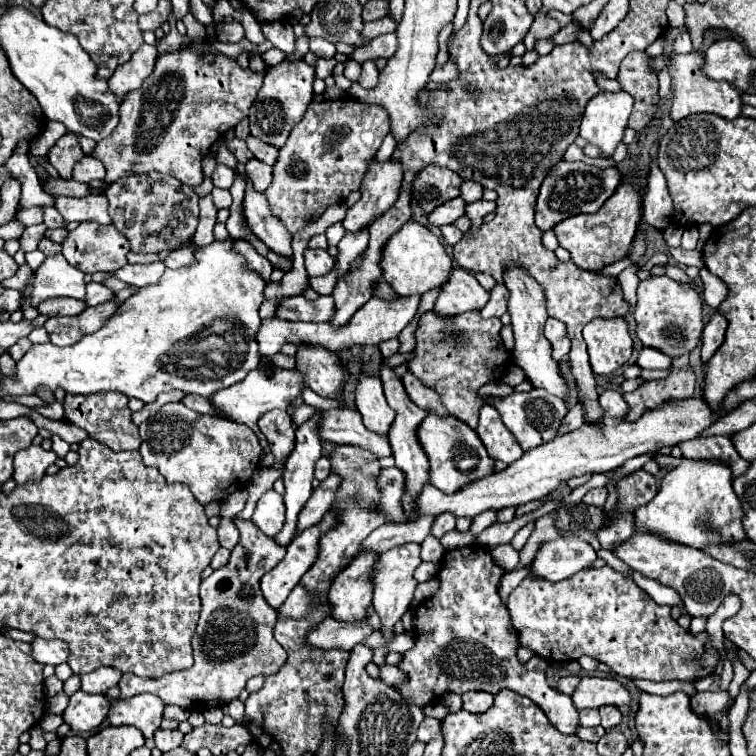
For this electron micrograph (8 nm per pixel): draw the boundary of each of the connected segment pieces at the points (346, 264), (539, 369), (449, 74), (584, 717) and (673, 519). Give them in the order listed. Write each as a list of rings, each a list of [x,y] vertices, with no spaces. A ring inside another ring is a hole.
[[[359,229],[357,233],[345,233],[345,237],[339,241],[337,257],[335,257],[335,271],[337,277],[345,277],[351,271],[351,265],[361,259],[361,255],[367,251],[369,243],[369,229]]]
[[[509,267],[505,273],[505,287],[509,289],[509,313],[511,313],[511,325],[515,333],[515,347],[513,347],[513,357],[515,363],[525,371],[527,379],[533,383],[533,387],[545,389],[547,393],[567,401],[567,381],[561,375],[559,363],[551,357],[553,347],[543,335],[543,321],[549,317],[545,309],[545,297],[543,289],[539,289],[539,283],[531,279],[521,267]]]
[[[449,57],[449,61],[443,65],[443,67],[437,67],[433,73],[431,73],[431,81],[433,83],[445,83],[445,81],[451,81],[451,79],[455,79],[457,77],[457,67],[455,67],[455,63],[451,61],[451,57]]]
[[[581,709],[579,723],[583,727],[597,727],[599,725],[599,711],[597,709]]]
[[[681,457],[679,465],[671,469],[661,481],[659,493],[635,511],[637,531],[657,531],[667,535],[671,541],[703,549],[705,545],[731,541],[745,537],[741,525],[741,503],[731,485],[731,469],[723,461],[701,461]],[[721,535],[721,537],[717,537]]]

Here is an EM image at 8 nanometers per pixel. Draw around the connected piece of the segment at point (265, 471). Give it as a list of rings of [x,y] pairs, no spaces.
[[[273,465],[273,467],[257,469],[257,471],[253,473],[251,481],[247,483],[247,491],[249,491],[247,505],[245,505],[242,512],[236,515],[237,518],[251,519],[255,511],[255,505],[257,505],[257,501],[259,501],[259,497],[261,497],[263,493],[267,493],[267,491],[273,487],[273,483],[281,477],[281,471],[283,471],[283,469],[275,469],[275,465]]]

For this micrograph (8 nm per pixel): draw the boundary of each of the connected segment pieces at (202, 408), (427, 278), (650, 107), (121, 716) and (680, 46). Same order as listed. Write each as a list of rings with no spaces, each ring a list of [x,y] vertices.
[[[186,394],[183,399],[184,405],[197,413],[207,413],[207,415],[221,415],[221,413],[215,413],[215,409],[211,409],[211,401],[205,399],[199,395]]]
[[[409,219],[397,233],[393,233],[381,251],[383,279],[399,297],[423,295],[425,291],[443,285],[453,269],[453,259],[445,253],[441,241],[421,223]]]
[[[645,51],[629,53],[623,59],[617,75],[617,81],[621,83],[623,91],[635,99],[635,105],[629,117],[629,127],[635,131],[641,131],[651,123],[659,103],[657,77],[651,73],[647,61],[649,61],[649,55]]]
[[[135,695],[131,699],[109,699],[111,707],[107,711],[107,719],[111,725],[135,725],[145,739],[151,739],[163,721],[163,703],[155,695]]]
[[[679,33],[679,35],[677,35],[677,39],[675,39],[675,43],[673,43],[673,51],[675,51],[675,53],[689,53],[689,51],[693,51],[689,33]]]

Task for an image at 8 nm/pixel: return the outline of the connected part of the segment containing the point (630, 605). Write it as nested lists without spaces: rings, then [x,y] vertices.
[[[607,565],[601,569],[587,569],[585,573],[577,573],[575,577],[559,583],[527,575],[509,595],[507,609],[519,635],[519,645],[531,649],[539,657],[545,657],[547,661],[555,659],[559,663],[567,663],[589,655],[611,667],[611,671],[617,675],[649,681],[697,681],[711,675],[719,661],[719,655],[711,647],[707,633],[693,637],[687,629],[679,627],[677,621],[671,619],[671,607],[657,605],[643,589],[637,587],[631,577],[623,577]]]

